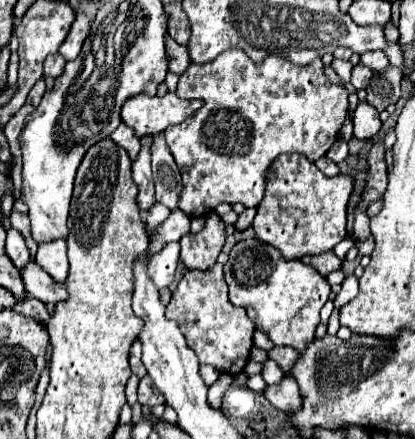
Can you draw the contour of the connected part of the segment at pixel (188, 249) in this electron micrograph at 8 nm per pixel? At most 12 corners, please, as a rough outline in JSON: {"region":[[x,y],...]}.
{"region":[[216,212],[198,234],[180,240],[180,260],[206,270],[226,240],[226,224]]}

